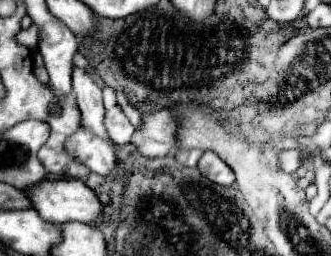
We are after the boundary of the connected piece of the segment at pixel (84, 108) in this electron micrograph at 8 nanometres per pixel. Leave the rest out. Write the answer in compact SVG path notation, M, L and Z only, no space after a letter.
M74 68L74 72L72 72L72 92L74 92L78 108L82 112L82 124L86 126L86 130L90 130L90 132L98 134L100 138L106 138L106 142L110 142L110 138L106 134L106 126L102 122L106 110L102 104L100 86L94 84L82 68Z

